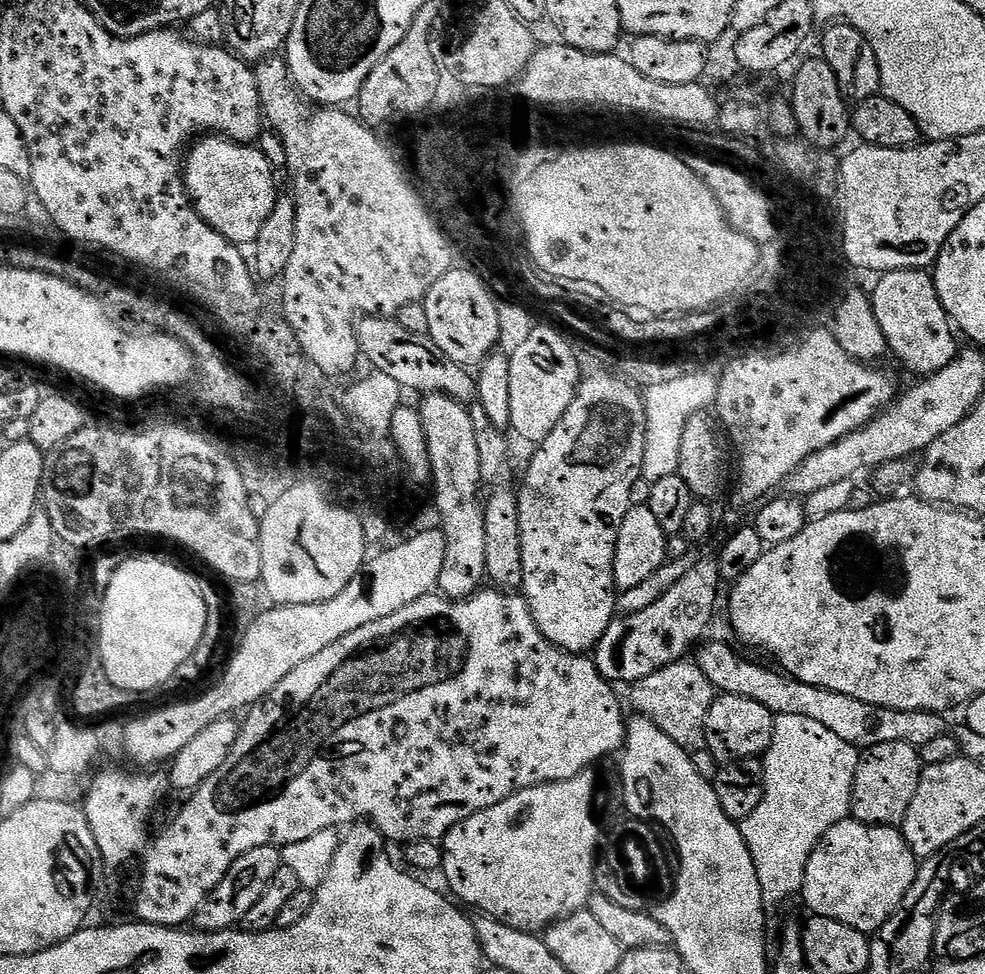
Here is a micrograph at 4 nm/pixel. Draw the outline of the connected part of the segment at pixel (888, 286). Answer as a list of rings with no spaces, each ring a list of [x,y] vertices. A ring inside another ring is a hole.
[[[895,268],[892,272],[885,272],[879,277],[876,289],[870,292],[874,317],[885,335],[888,344],[887,351],[896,355],[912,372],[917,372],[917,377],[932,376],[938,370],[950,366],[958,351],[956,344],[957,333],[954,325],[948,319],[948,311],[942,306],[938,298],[936,282],[931,271],[922,268]]]

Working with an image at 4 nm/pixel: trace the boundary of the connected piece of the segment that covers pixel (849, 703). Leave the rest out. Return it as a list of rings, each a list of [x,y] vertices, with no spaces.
[[[720,640],[703,644],[699,645],[700,653],[694,656],[694,662],[700,667],[702,674],[710,678],[717,693],[754,698],[754,702],[762,702],[762,706],[766,706],[766,710],[770,710],[775,717],[798,714],[798,718],[811,718],[826,726],[826,730],[838,734],[842,742],[850,742],[850,746],[858,750],[882,746],[882,742],[898,741],[909,744],[911,748],[924,750],[927,744],[934,743],[944,732],[945,717],[939,712],[890,710],[886,706],[870,706],[870,702],[850,698],[850,694],[838,694],[834,690],[810,686],[806,682],[795,680],[783,670],[767,668],[756,660],[747,660],[742,653],[735,652],[730,645],[723,644]]]

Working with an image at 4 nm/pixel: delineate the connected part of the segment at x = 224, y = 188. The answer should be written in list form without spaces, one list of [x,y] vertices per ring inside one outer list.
[[[208,134],[197,139],[191,145],[183,166],[184,186],[188,189],[188,199],[196,208],[196,213],[207,222],[218,234],[222,234],[231,244],[237,246],[255,245],[262,233],[262,226],[274,210],[278,190],[276,190],[276,176],[272,173],[272,164],[264,152],[259,152],[252,144],[238,144],[229,140],[227,136]]]

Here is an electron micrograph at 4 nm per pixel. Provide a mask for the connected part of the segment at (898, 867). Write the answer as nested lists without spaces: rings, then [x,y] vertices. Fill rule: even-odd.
[[[855,818],[838,822],[816,844],[804,871],[800,896],[812,916],[834,918],[842,926],[850,926],[865,934],[876,934],[885,922],[902,906],[907,892],[914,885],[918,858],[910,850],[899,827],[883,828],[881,824],[862,824]]]

